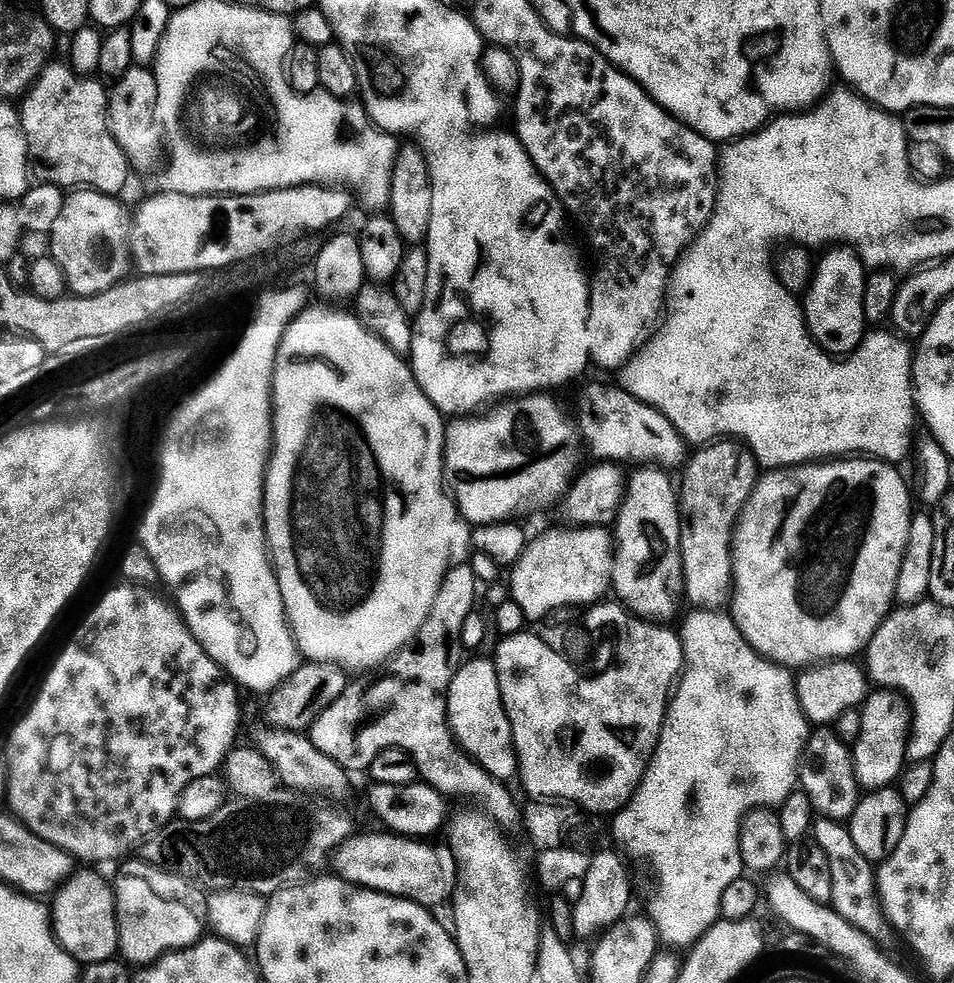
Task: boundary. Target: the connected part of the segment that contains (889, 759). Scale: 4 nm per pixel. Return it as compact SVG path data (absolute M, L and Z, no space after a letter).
M876 690L862 705L862 734L856 739L852 762L856 766L856 782L864 790L875 790L895 785L906 767L908 737L910 735L910 705L903 696L891 690Z

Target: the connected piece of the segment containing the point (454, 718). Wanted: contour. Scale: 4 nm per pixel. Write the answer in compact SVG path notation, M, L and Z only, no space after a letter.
M472 660L461 663L448 691L448 727L457 744L501 782L515 781L518 776L516 747L512 745L510 718L504 709L498 686L495 663L488 660Z

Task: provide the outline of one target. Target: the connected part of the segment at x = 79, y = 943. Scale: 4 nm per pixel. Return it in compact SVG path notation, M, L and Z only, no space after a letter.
M84 870L88 872L73 871L72 875L60 885L55 893L56 901L50 904L52 927L56 933L56 939L60 941L65 952L69 952L81 965L87 966L106 962L113 959L120 950L120 926L116 917L116 894L111 883L108 884L99 876L99 871Z

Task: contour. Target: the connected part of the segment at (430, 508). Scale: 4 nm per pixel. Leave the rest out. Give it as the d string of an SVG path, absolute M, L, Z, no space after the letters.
M305 307L304 311L293 320L280 343L277 351L276 369L272 382L272 438L273 446L268 462L268 471L264 477L264 530L268 538L270 559L276 570L276 577L282 590L284 599L284 613L288 616L288 622L292 625L292 634L296 638L296 647L299 655L308 662L322 664L338 664L345 669L372 668L375 664L387 665L388 661L402 648L407 648L416 639L418 630L426 622L430 614L430 606L434 606L434 598L444 581L444 575L448 573L452 556L452 543L456 540L456 520L458 521L458 508L453 497L446 491L446 473L444 471L444 429L445 417L430 402L430 398L420 389L416 376L412 372L411 363L405 357L399 356L380 335L377 335L359 315L351 316L348 312L331 312L328 308Z

